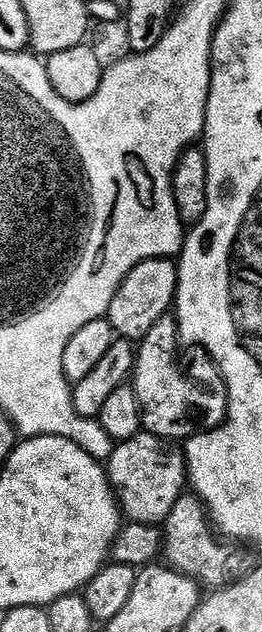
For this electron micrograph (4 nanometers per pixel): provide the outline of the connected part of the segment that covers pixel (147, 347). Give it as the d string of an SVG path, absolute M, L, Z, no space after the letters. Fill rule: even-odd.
M170 315L161 317L156 327L152 327L152 331L148 331L148 335L137 346L132 374L138 406L142 409L143 430L167 439L185 438L191 432L186 416L202 401L201 387L196 382L189 381L178 366L178 345L180 346L180 338L177 320Z

